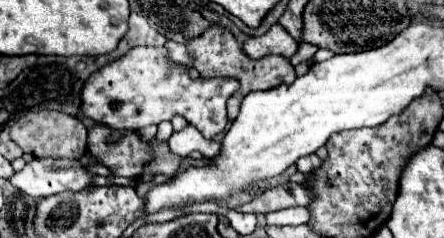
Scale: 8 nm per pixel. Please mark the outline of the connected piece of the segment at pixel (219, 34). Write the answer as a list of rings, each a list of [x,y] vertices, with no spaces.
[[[209,27],[203,35],[191,39],[185,43],[187,49],[191,51],[191,55],[195,57],[195,69],[201,73],[203,79],[209,79],[209,77],[233,77],[241,83],[241,87],[233,93],[233,97],[227,101],[227,119],[233,121],[239,113],[239,105],[243,101],[243,97],[251,91],[267,91],[267,89],[273,89],[273,87],[279,87],[279,85],[289,85],[295,81],[295,69],[293,65],[279,57],[279,55],[267,55],[263,59],[249,59],[245,57],[245,53],[241,51],[239,43],[235,41],[235,37],[231,35],[229,29],[223,29],[223,27]]]

